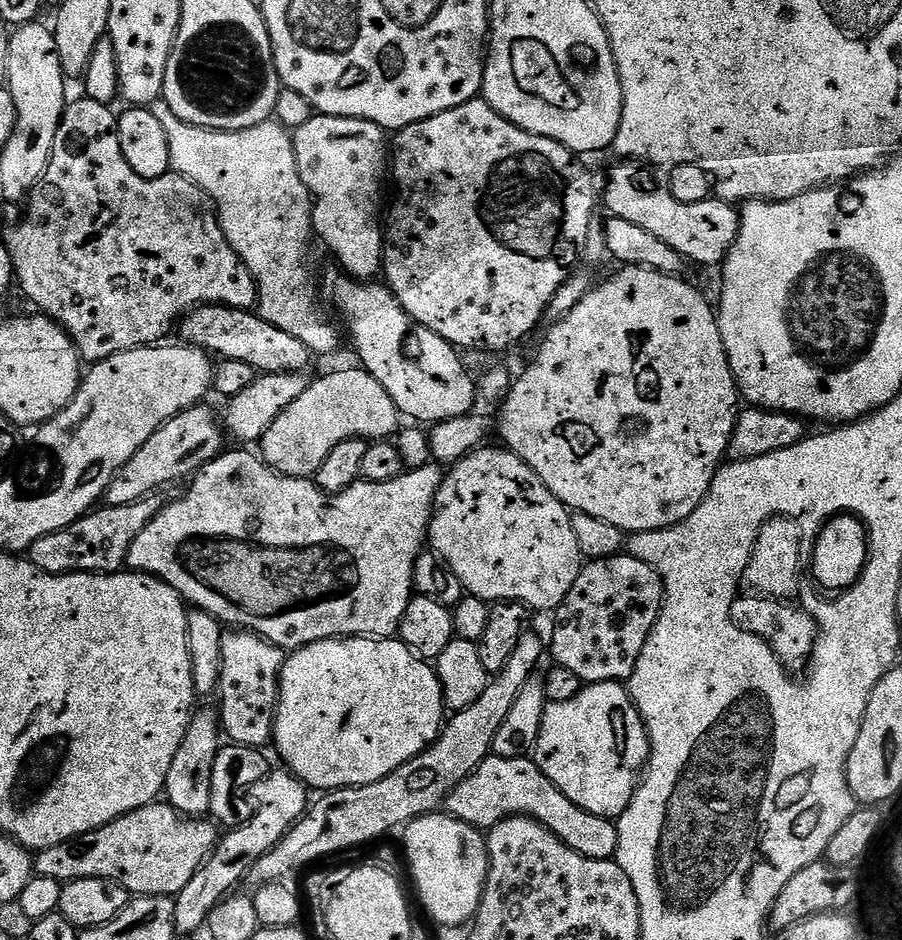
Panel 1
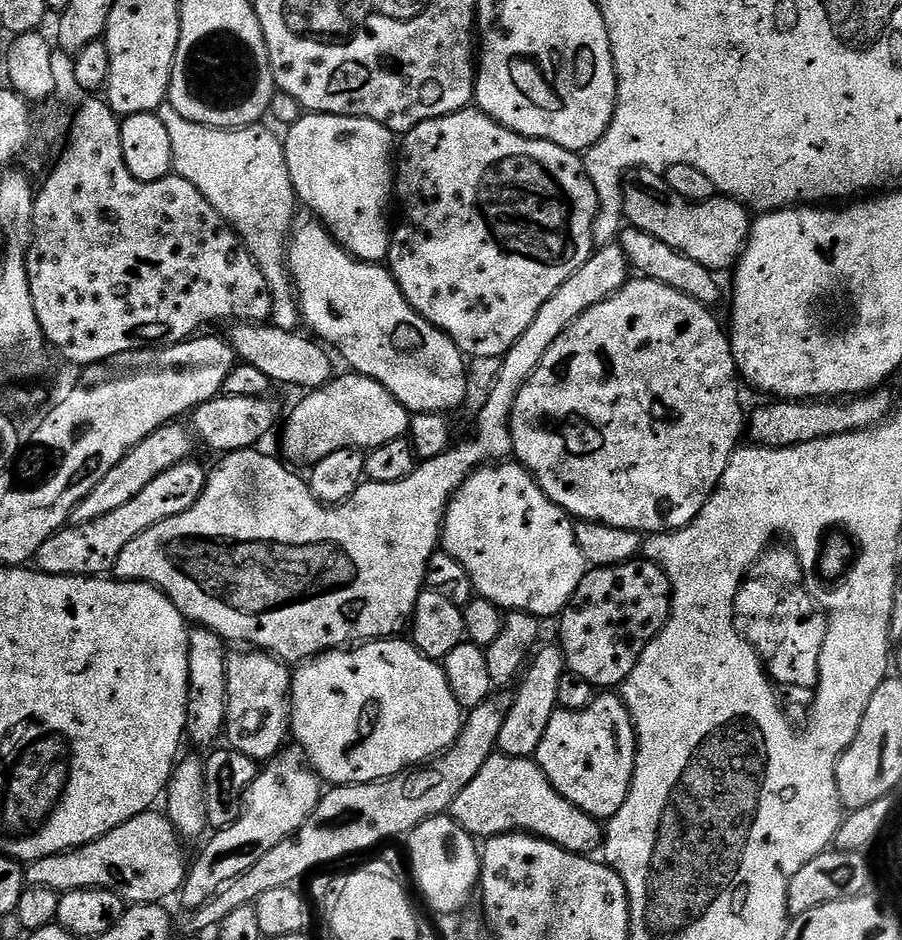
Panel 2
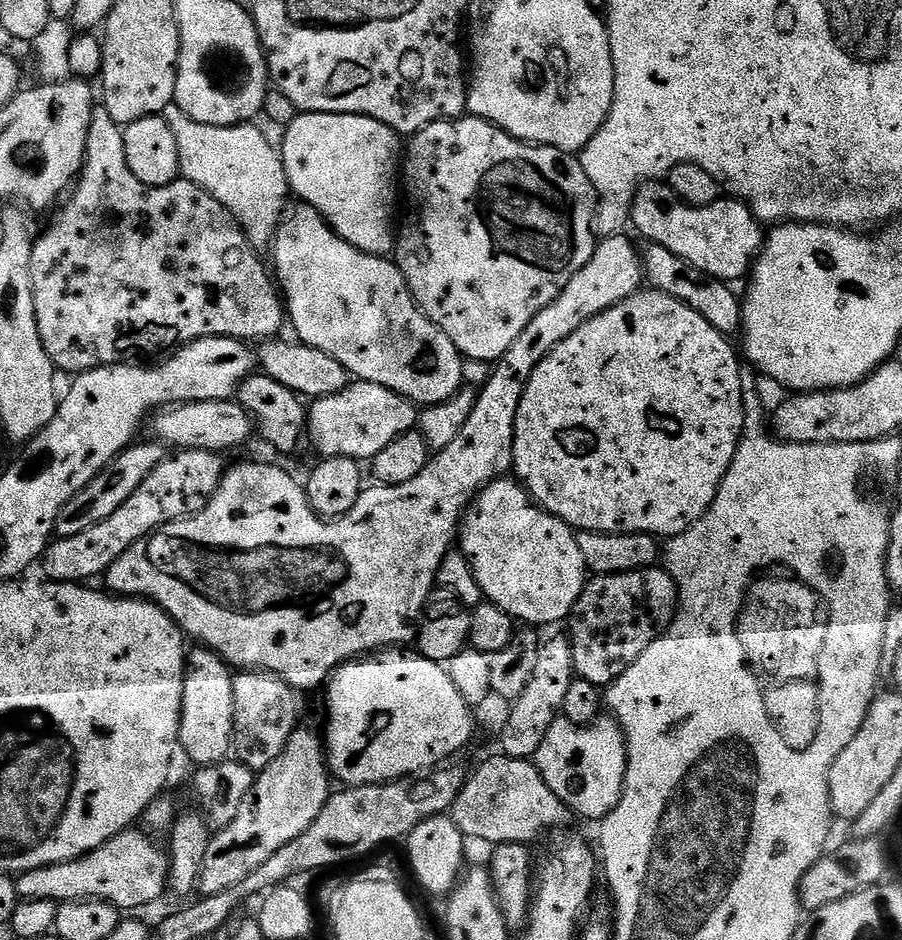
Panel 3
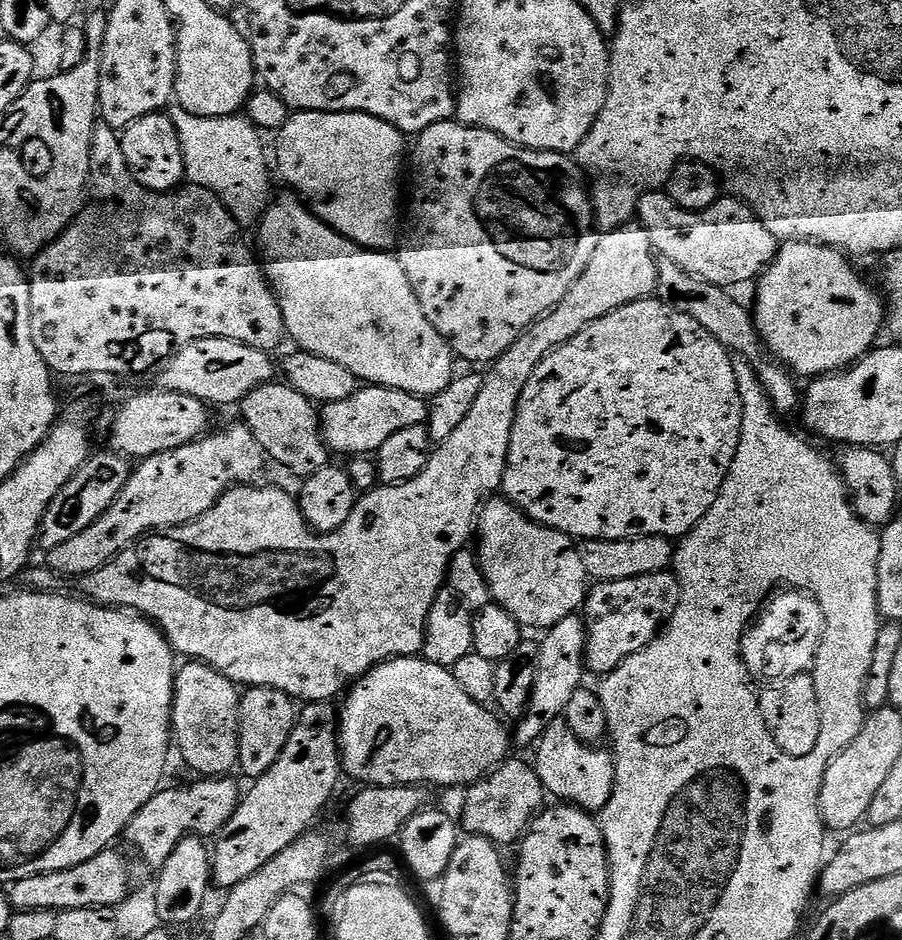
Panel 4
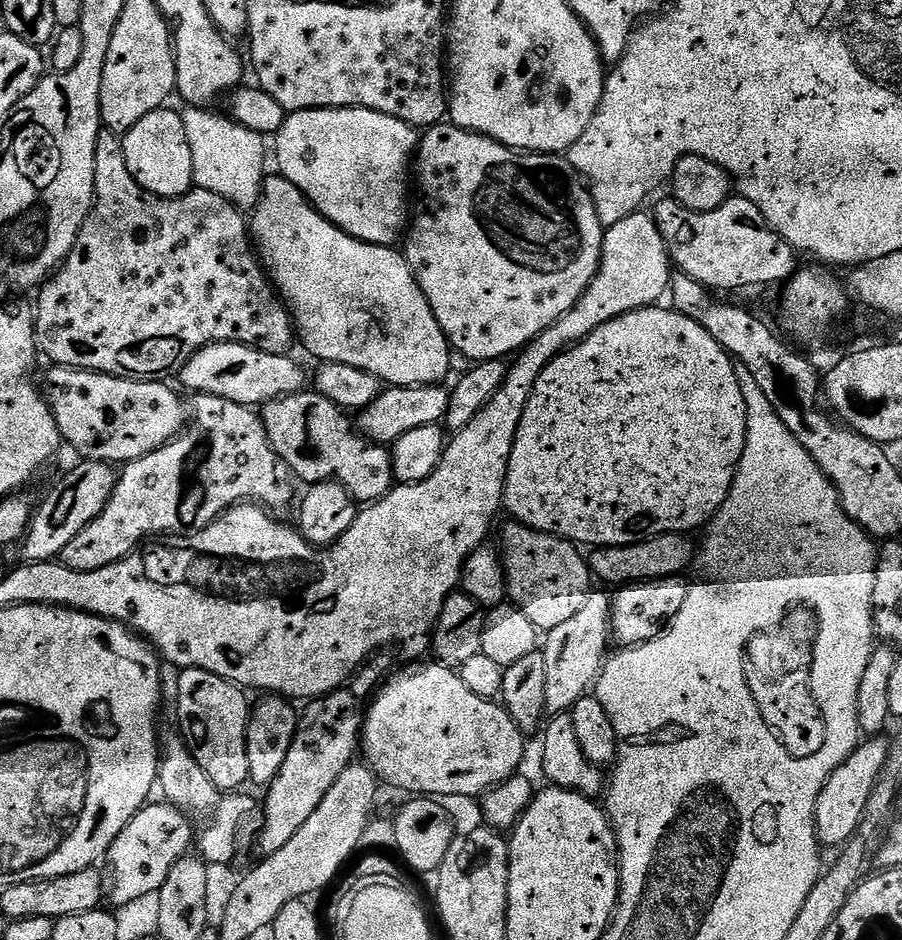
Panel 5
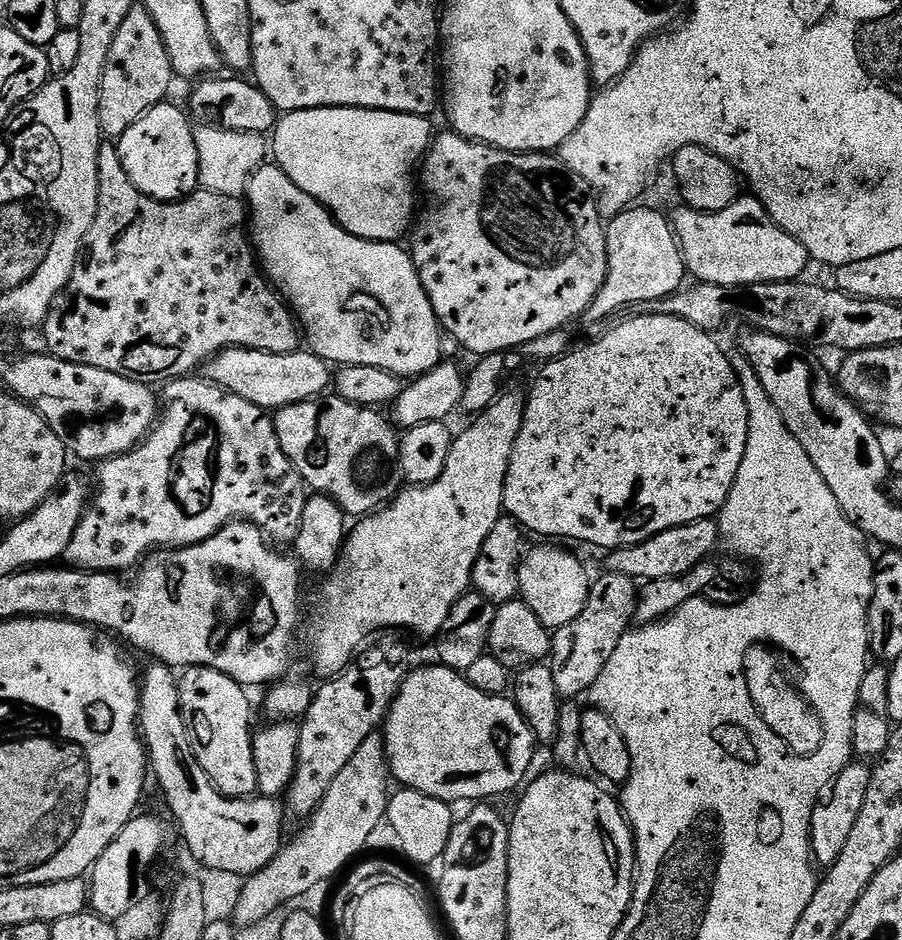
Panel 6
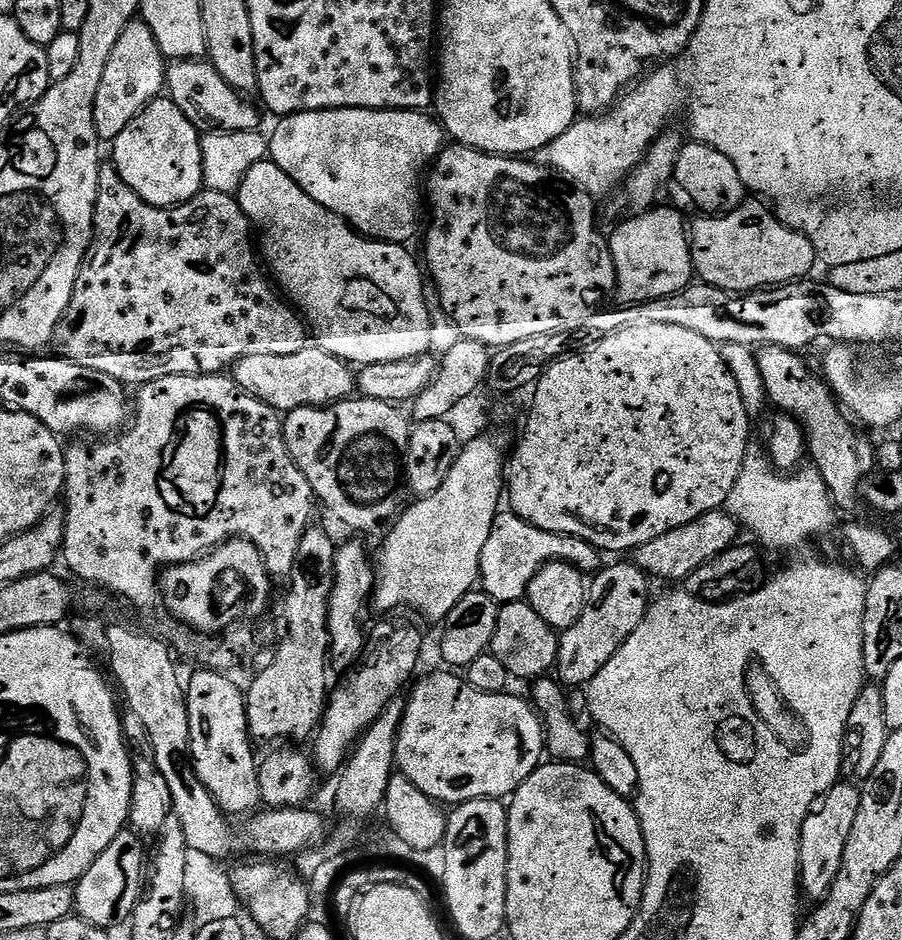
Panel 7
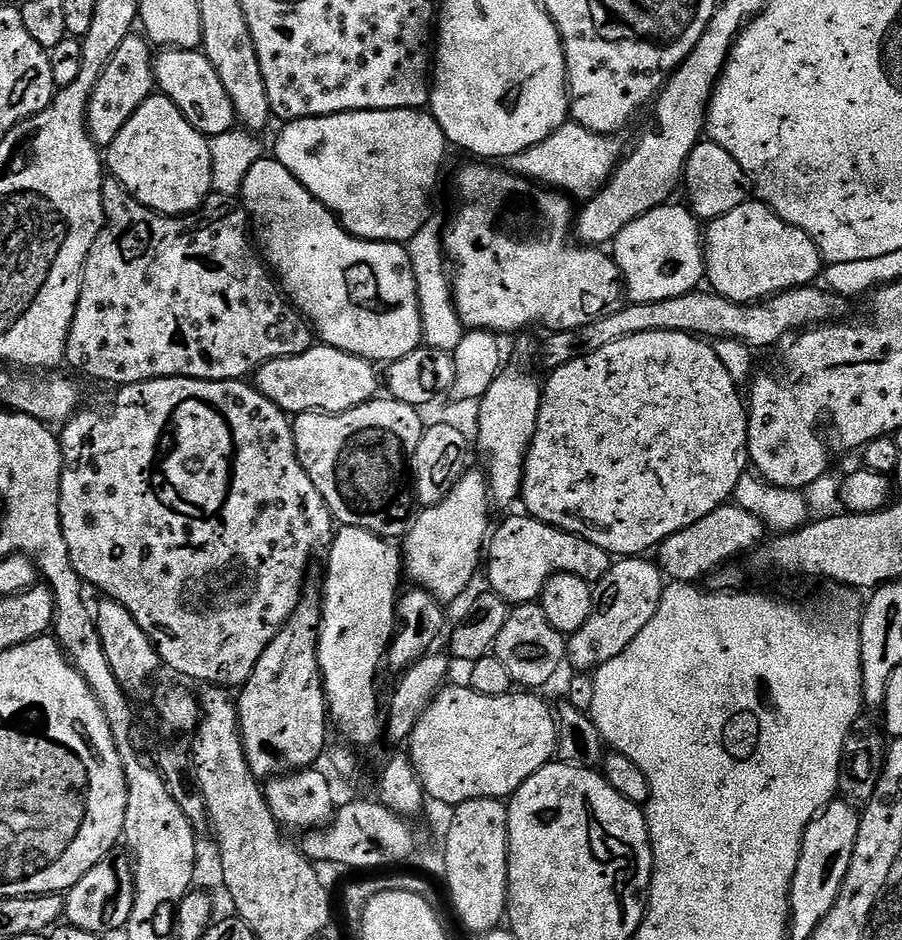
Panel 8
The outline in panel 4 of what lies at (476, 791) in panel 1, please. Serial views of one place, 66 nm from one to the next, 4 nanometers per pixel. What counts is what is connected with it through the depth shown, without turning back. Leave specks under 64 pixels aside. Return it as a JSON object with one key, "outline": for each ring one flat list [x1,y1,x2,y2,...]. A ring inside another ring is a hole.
{"outline":[[515,758,505,760,465,792,468,793,464,796,463,831,474,836,484,836,498,846,515,845,546,804,546,793,535,767]]}

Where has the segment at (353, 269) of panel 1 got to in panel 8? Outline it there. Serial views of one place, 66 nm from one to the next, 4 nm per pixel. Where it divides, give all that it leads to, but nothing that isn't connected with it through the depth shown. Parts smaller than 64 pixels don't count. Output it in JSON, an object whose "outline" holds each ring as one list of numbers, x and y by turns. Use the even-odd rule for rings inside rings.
{"outline":[[399,108,381,112,339,112,333,116,307,116,301,120,289,120,281,128,284,129,281,130,280,137,276,140,274,159,282,166,286,166,286,170,290,170,290,174,294,174,294,178,298,178,298,182,302,182,302,186,306,186,306,190,310,190,310,194,318,198,318,202,326,205,336,215,336,219,344,225,347,232,360,237,361,240,383,240,389,244,404,244,412,240,414,234,418,234,423,224,429,223,428,203,431,202,432,191,436,188,436,175,439,174,440,167,444,164,444,155,450,151,450,145,447,138,444,137,442,126,438,126,431,111,419,108]]}

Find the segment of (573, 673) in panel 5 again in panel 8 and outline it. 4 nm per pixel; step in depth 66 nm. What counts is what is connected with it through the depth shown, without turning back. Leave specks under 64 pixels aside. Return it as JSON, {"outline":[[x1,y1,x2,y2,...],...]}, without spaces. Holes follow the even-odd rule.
{"outline":[[620,558,613,563,600,580,594,584,594,607,590,618,566,640,566,660,573,664,575,671,588,674,610,662,610,658,618,658,638,634,642,634,646,622,654,618,658,606,662,602,662,594,666,587,666,577,660,571,659,563,648,561,648,558]]}

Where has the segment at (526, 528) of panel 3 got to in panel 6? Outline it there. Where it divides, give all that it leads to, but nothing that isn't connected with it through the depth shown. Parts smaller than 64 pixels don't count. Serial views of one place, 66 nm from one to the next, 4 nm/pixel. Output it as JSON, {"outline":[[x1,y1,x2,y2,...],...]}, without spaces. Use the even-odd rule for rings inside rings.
{"outline":[[532,548,525,551,518,570,520,583,519,599,523,600,544,627,555,630,574,622,578,614,588,605,588,589,590,575,584,569,584,564,572,552,564,548]]}

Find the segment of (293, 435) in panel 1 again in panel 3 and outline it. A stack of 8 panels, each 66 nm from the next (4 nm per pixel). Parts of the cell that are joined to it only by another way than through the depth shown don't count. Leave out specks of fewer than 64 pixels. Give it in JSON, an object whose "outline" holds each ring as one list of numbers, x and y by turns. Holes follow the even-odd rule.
{"outline":[[368,380,349,383,338,394,322,396,311,401,306,412,306,436,321,453,321,457,349,456,361,462,371,461,398,434,413,431,418,424,418,408,405,396,386,386]]}

